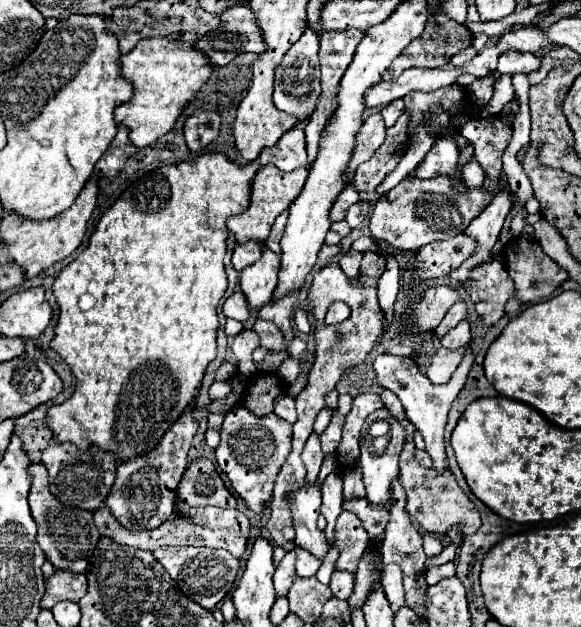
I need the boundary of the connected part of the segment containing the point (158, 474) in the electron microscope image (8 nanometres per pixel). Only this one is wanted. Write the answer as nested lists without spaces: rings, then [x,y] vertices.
[[[233,379],[231,383],[233,391],[225,401],[213,401],[203,411],[187,411],[183,413],[173,425],[171,431],[167,431],[159,443],[157,449],[153,449],[149,455],[141,455],[141,459],[131,459],[131,463],[121,463],[117,467],[117,477],[111,487],[109,497],[105,499],[105,505],[109,507],[111,515],[129,531],[141,531],[141,529],[157,529],[163,521],[167,521],[175,509],[175,495],[177,485],[181,481],[183,471],[187,469],[187,451],[191,447],[191,439],[197,433],[197,421],[201,421],[209,413],[225,413],[229,407],[235,407],[241,397],[243,383],[239,379]]]

